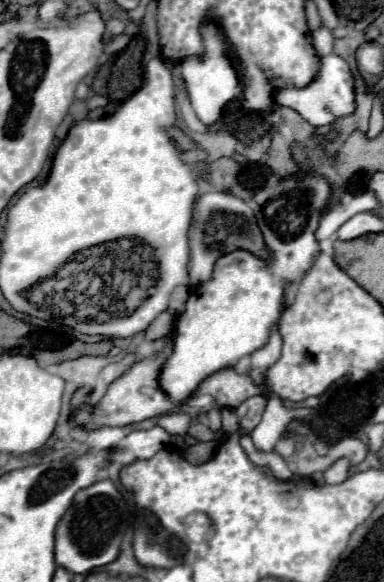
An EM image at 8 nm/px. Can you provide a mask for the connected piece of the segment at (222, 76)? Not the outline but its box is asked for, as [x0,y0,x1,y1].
[182,24,240,122]

